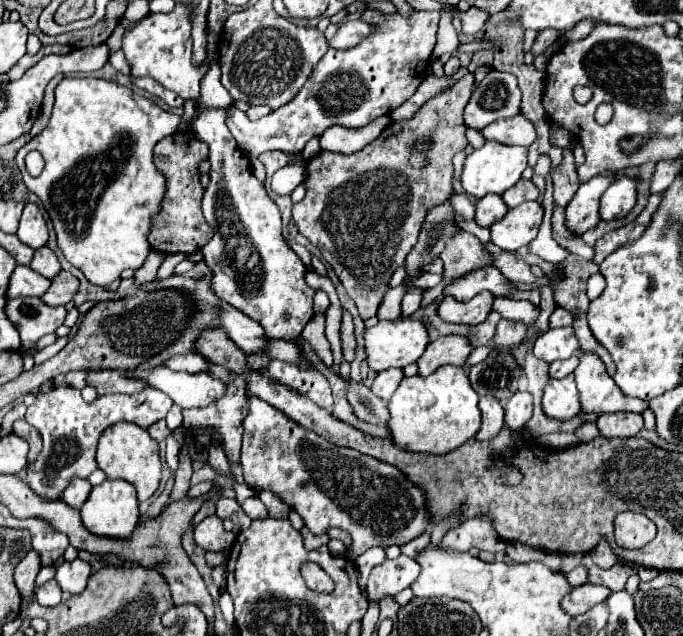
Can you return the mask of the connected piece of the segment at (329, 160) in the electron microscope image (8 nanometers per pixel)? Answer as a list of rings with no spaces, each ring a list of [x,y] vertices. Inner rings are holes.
[[[467,73],[449,91],[427,101],[413,119],[391,123],[381,133],[381,137],[377,137],[365,149],[349,157],[341,157],[335,153],[319,153],[307,163],[307,195],[303,197],[303,201],[293,205],[293,221],[299,227],[299,233],[303,233],[311,243],[321,249],[323,259],[327,259],[327,263],[333,267],[335,275],[343,283],[345,291],[355,301],[361,319],[369,319],[377,313],[377,305],[387,293],[387,281],[393,271],[405,263],[407,253],[417,243],[427,211],[441,205],[445,197],[449,197],[453,191],[451,179],[454,169],[451,157],[457,151],[463,151],[467,145],[465,127],[461,127],[461,109],[465,109],[473,89],[475,79]],[[417,141],[429,143],[429,151],[425,153],[427,165],[423,169],[415,169],[411,165],[411,151]]]

